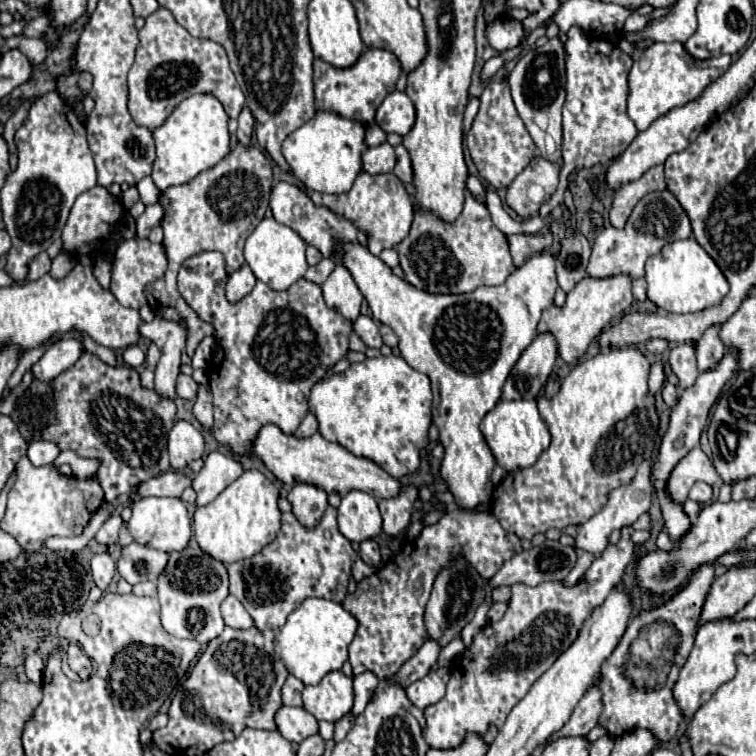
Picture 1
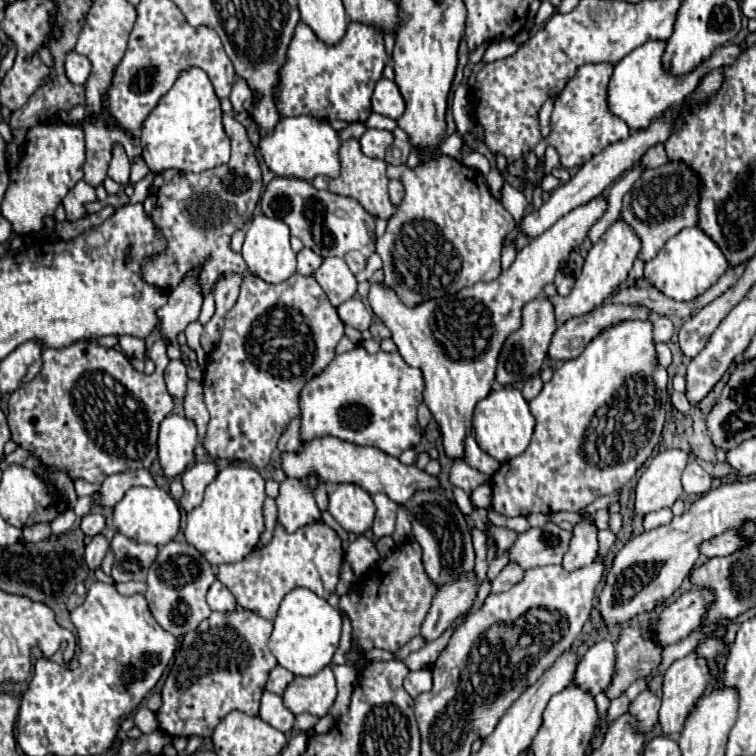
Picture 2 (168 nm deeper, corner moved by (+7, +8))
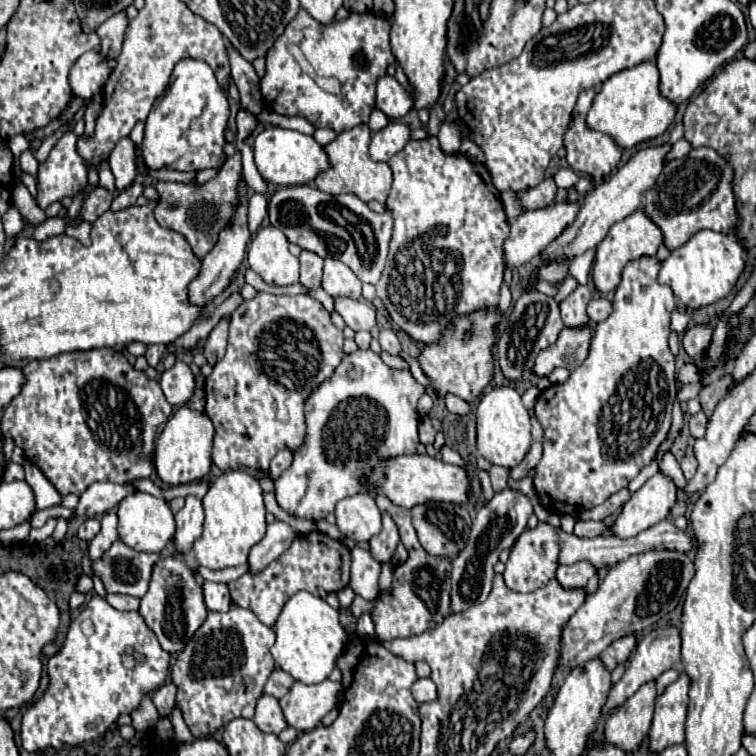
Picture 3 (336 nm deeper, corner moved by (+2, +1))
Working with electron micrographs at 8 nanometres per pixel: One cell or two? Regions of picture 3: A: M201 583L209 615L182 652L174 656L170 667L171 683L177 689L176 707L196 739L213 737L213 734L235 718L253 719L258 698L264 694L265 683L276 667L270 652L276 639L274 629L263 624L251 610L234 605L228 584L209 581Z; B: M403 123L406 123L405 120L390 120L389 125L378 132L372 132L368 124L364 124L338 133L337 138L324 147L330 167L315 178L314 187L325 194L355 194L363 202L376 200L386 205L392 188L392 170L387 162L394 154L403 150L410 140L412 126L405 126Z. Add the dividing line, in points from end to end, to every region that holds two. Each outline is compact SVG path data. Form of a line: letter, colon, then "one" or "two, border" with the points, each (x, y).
A: two, border (233, 605), (225, 611), (209, 611)
B: two, border (372, 132), (370, 134), (368, 153), (375, 161), (386, 162)

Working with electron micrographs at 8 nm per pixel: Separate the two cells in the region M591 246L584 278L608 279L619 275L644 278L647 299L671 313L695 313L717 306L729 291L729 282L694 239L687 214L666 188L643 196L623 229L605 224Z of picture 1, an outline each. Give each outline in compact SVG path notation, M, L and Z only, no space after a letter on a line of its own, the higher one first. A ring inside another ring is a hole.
M665 191L651 192L643 196L633 208L633 212L623 229L608 224L599 229L592 246L584 278L608 279L619 275L630 278L644 278L645 264L653 255L658 255L667 243L692 237L692 227L685 211L674 195Z
M694 236L667 243L658 255L646 262L644 279L647 282L646 296L657 308L671 313L686 314L717 306L729 291L729 282L722 271Z

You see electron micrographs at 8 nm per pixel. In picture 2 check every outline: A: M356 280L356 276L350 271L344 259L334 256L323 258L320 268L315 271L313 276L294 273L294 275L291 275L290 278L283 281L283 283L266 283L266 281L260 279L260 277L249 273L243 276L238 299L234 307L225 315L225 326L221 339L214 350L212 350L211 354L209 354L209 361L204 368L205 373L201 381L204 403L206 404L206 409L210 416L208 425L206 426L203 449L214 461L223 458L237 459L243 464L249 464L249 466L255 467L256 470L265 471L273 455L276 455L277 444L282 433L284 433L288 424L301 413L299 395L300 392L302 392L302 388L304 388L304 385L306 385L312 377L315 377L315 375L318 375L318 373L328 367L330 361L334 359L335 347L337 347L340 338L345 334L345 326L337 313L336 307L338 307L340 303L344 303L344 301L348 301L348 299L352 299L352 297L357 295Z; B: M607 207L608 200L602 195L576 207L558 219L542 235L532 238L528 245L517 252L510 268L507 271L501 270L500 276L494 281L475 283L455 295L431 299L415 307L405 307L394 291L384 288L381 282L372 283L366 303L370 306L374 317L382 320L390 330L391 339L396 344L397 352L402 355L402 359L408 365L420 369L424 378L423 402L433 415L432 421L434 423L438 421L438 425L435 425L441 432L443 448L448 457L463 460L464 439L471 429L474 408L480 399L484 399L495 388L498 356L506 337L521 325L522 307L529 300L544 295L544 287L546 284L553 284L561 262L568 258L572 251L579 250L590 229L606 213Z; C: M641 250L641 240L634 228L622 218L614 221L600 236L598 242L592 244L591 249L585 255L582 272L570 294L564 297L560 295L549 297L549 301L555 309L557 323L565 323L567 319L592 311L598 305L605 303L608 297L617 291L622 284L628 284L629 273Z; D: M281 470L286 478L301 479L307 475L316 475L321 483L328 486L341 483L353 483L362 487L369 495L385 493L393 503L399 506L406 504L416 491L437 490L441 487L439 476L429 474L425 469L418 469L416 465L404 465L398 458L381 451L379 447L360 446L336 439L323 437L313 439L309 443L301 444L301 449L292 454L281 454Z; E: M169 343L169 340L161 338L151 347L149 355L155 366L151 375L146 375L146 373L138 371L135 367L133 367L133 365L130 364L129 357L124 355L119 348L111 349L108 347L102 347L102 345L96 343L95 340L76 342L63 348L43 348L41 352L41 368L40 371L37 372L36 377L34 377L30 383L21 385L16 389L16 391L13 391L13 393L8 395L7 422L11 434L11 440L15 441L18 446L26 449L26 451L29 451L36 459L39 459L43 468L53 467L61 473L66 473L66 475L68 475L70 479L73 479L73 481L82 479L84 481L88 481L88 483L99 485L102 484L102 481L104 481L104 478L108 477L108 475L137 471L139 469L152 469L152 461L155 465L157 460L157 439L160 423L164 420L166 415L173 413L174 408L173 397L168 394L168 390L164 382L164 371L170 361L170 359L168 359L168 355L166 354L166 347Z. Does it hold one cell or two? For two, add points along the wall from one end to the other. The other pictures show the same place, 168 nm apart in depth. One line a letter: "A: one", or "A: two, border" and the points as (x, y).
A: two, border (313, 276), (328, 300), (335, 307)
B: one
C: one
D: one
E: one

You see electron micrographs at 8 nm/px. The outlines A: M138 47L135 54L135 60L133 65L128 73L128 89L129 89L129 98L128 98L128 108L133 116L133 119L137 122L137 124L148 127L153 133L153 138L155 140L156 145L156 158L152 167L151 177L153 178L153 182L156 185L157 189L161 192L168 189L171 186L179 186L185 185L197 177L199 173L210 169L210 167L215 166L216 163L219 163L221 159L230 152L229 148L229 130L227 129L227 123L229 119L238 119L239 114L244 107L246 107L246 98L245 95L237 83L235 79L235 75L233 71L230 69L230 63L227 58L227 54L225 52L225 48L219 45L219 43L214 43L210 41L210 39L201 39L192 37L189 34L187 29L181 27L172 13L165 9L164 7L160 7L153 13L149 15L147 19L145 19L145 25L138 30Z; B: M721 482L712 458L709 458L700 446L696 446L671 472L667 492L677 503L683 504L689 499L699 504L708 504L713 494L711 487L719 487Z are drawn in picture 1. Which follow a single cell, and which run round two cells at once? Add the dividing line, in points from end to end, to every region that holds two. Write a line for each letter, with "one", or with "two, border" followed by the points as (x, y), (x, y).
A: two, border (230, 117), (211, 94), (197, 93), (185, 98), (152, 132)
B: two, border (711, 486), (707, 482), (696, 481), (688, 490), (688, 498)

